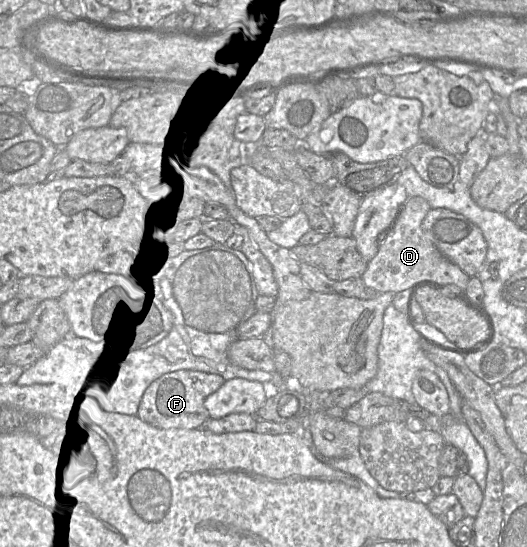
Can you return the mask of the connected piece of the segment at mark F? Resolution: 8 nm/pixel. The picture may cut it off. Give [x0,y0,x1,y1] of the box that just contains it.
[137,370,225,429]

